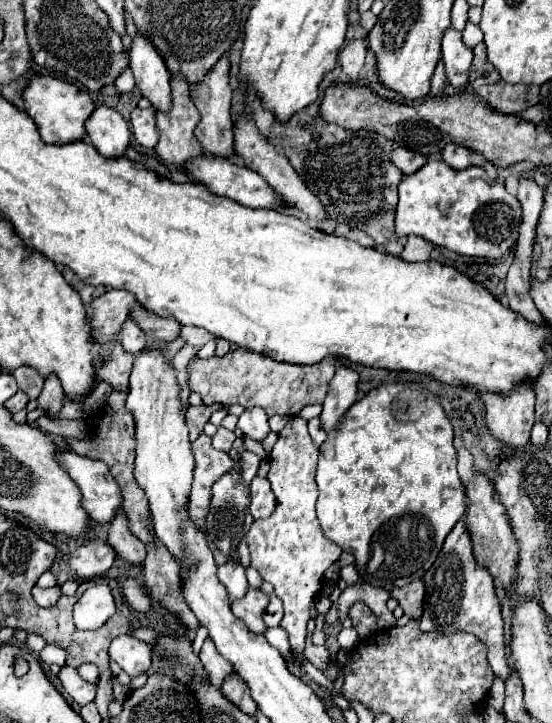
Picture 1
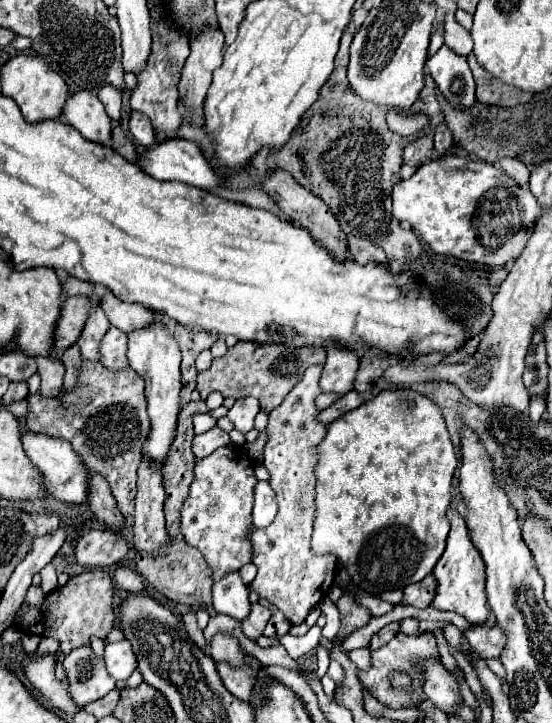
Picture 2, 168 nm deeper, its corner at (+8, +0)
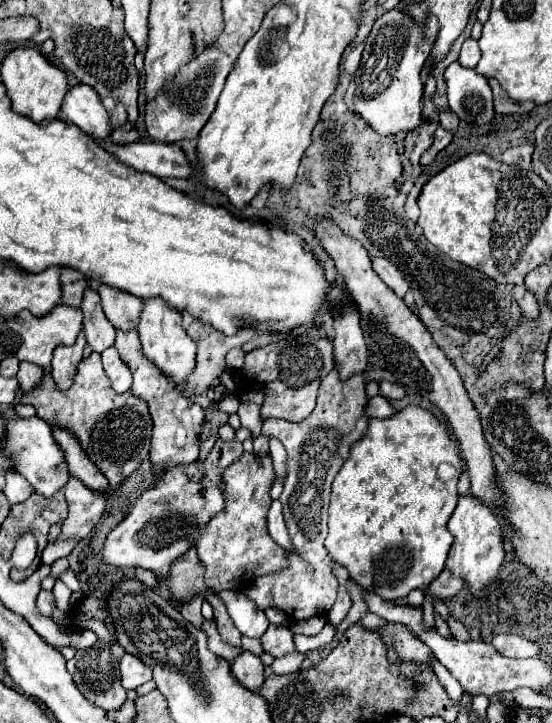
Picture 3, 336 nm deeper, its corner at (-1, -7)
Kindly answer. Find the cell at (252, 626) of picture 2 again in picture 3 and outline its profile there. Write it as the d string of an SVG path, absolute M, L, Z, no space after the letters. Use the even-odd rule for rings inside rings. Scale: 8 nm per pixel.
M269 625L267 633L263 635L261 645L273 657L283 657L287 653L297 651L295 643L293 643L293 633L287 627L279 627L279 625Z

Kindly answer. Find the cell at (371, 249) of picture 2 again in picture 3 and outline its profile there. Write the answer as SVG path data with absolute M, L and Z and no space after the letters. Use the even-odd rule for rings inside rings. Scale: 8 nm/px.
M373 259L373 269L395 291L397 297L403 297L407 293L409 285L407 285L403 275L399 273L399 269L391 261L387 261L387 259Z

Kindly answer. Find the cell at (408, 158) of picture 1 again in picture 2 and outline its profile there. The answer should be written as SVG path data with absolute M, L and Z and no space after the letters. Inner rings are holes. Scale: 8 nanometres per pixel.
M422 136L420 140L414 140L404 148L404 164L412 166L412 168L418 168L432 158L432 152L434 152L432 138Z

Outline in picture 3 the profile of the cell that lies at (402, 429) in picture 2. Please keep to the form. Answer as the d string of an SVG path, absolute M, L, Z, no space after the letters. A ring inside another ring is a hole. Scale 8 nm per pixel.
M409 405L389 419L371 419L367 435L355 447L351 447L351 455L349 455L347 463L343 463L339 475L333 481L331 503L329 503L329 533L325 539L325 547L327 547L329 555L333 557L333 561L337 561L339 565L343 565L349 571L349 577L355 579L355 583L359 583L363 589L373 589L383 599L395 601L399 597L407 597L407 593L413 589L427 589L431 585L431 581L443 571L447 553L449 553L451 543L453 543L453 535L447 529L447 521L457 507L459 473L461 473L459 449L457 449L455 441L449 437L447 427L441 421L437 421L429 411L425 411L417 405Z

